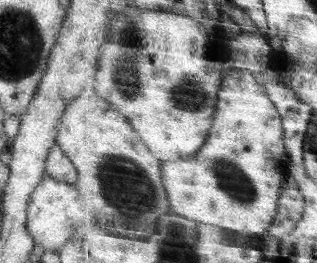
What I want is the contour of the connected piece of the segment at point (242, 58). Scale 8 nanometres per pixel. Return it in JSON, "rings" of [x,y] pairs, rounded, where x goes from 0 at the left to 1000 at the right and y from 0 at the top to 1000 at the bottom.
{"rings":[[[700,103],[653,106],[653,122],[697,198],[691,236],[703,236],[697,395],[681,403],[675,483],[634,578],[603,601],[514,616],[517,703],[558,814],[748,886],[823,897],[880,814],[893,700],[924,643],[921,624],[912,631],[921,597],[899,536],[896,441],[842,357],[842,327],[811,312],[864,247],[868,190],[817,122],[773,122],[735,144],[710,137]]]}

